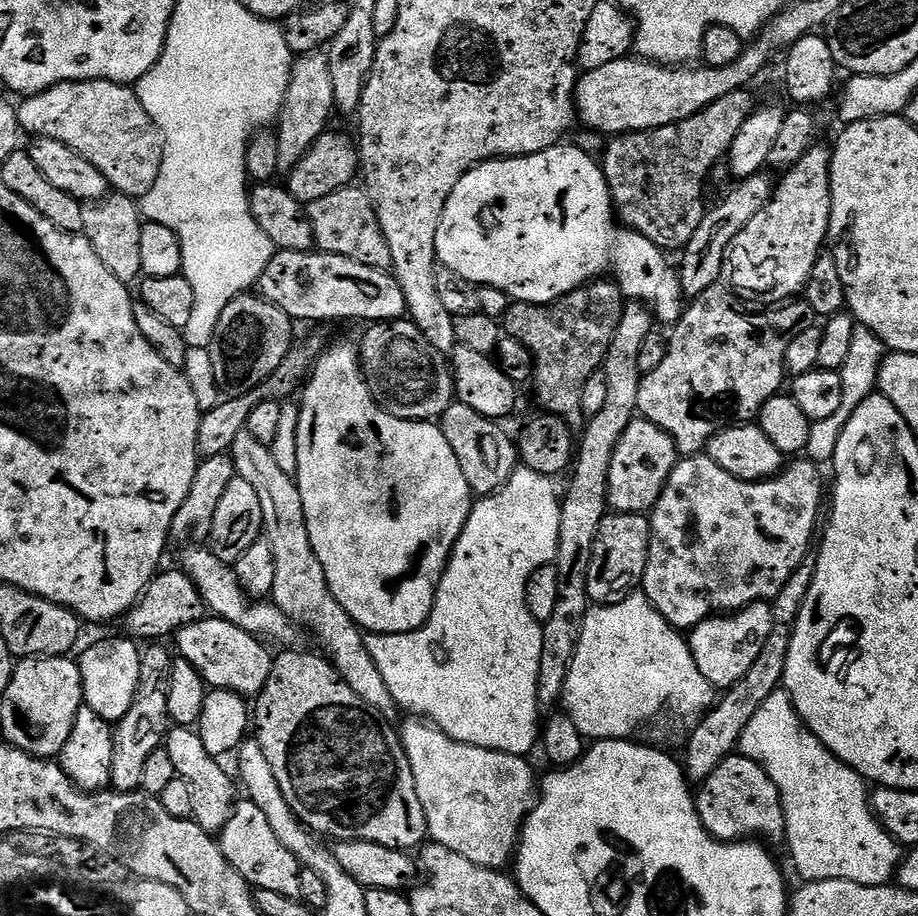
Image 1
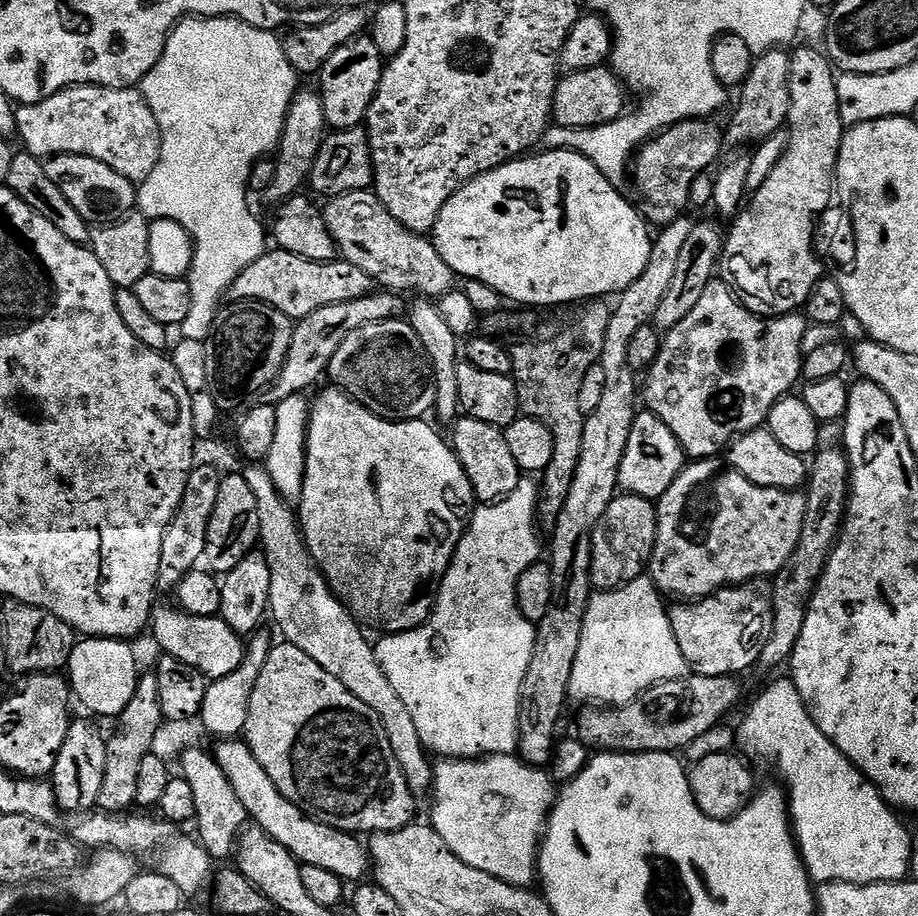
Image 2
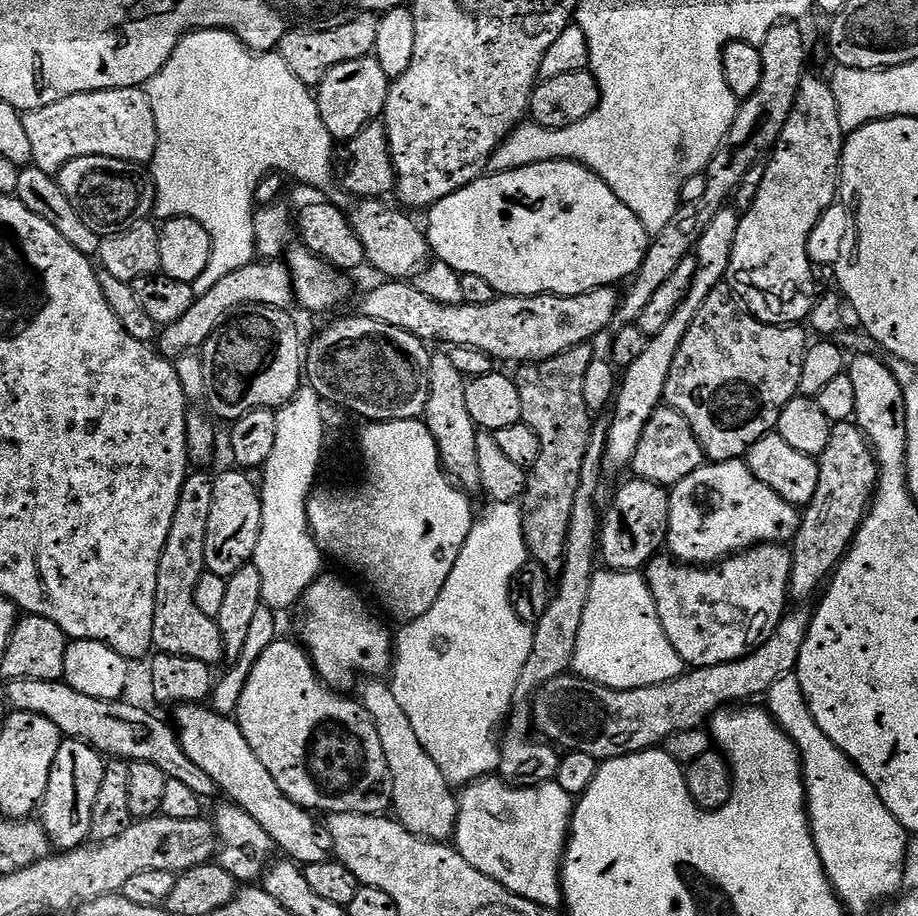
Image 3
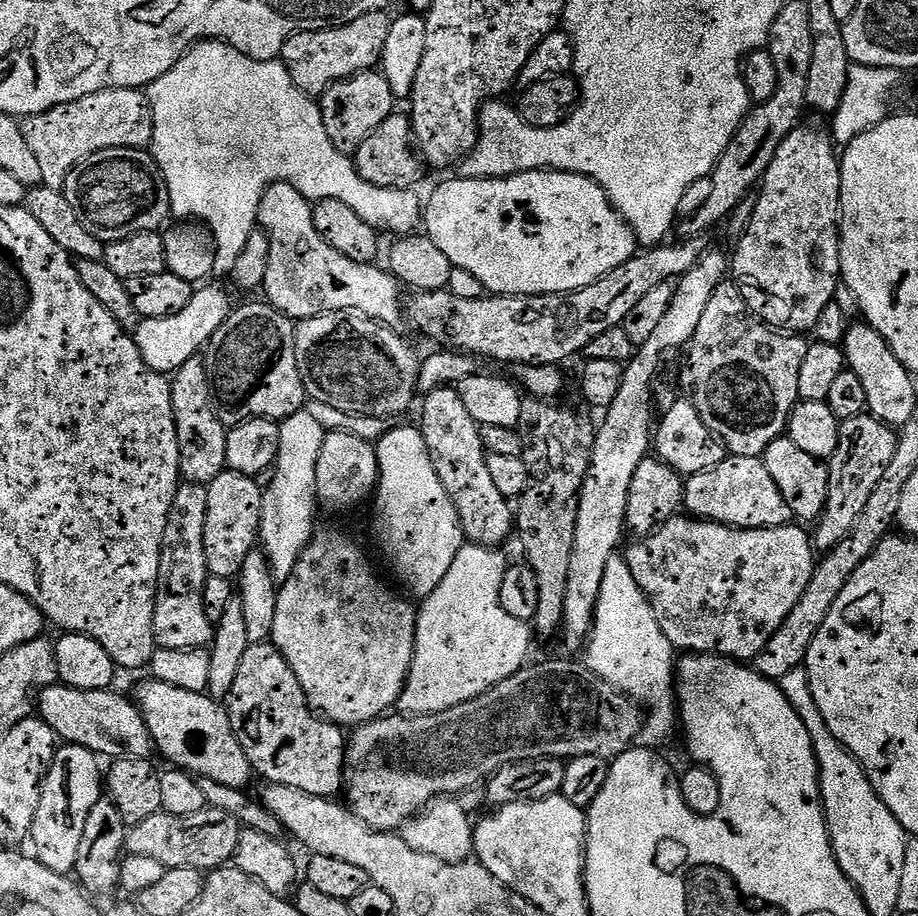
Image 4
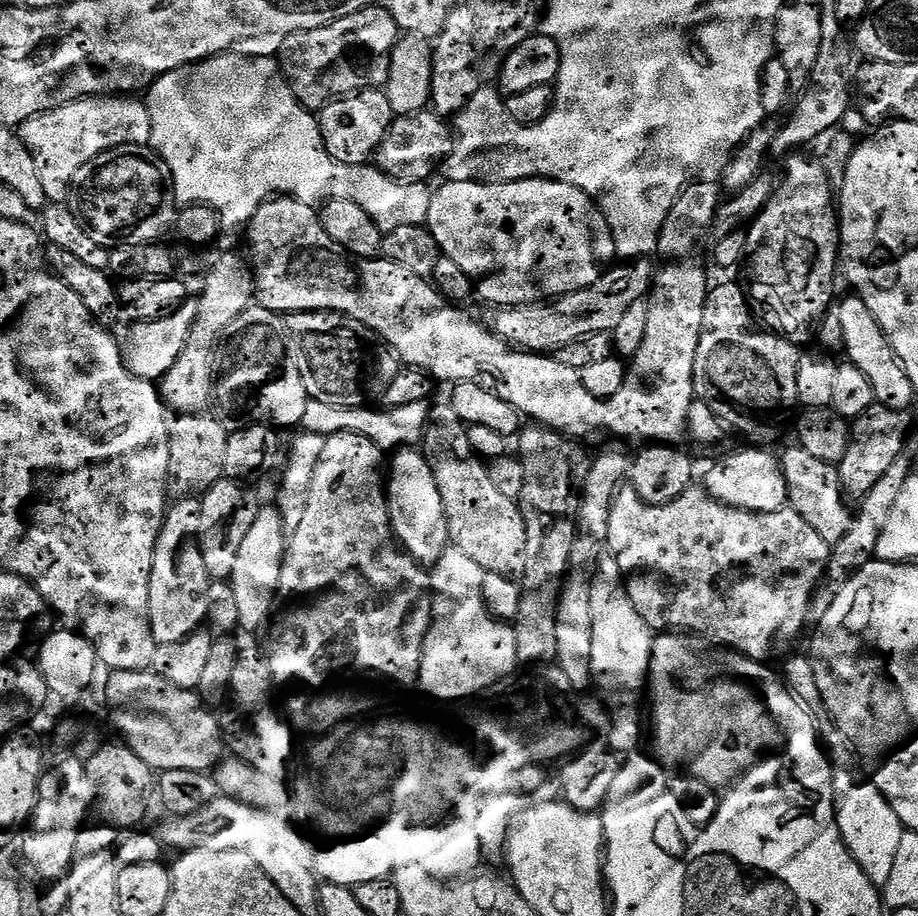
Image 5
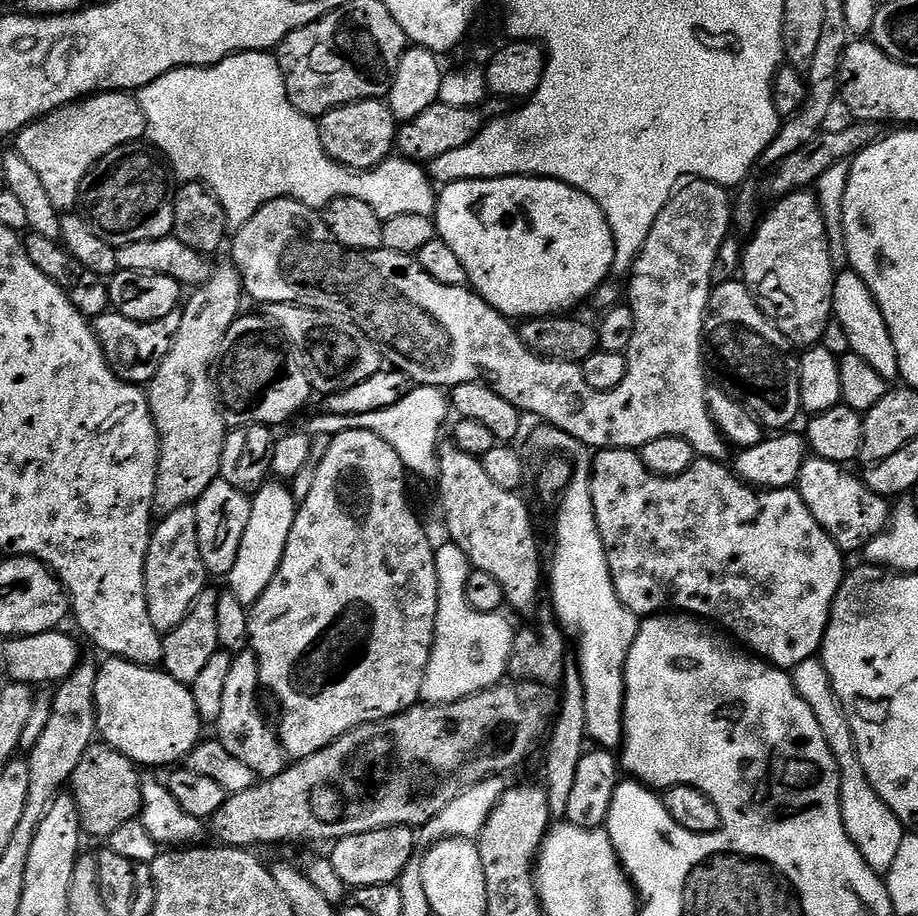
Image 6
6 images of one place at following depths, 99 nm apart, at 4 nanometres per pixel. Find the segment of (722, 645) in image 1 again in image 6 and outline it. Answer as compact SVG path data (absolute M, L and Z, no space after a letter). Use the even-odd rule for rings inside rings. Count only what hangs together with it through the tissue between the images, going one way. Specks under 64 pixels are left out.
M602 448L592 456L592 497L594 518L598 522L598 534L602 538L602 546L606 550L606 562L612 575L614 590L622 606L630 609L636 617L647 618L675 610L680 614L703 618L719 626L725 633L731 634L759 659L767 660L775 668L785 670L794 669L819 653L830 622L832 603L836 601L838 590L844 584L846 556L832 541L830 534L826 534L826 530L818 526L818 518L810 514L806 502L802 502L800 493L795 487L757 490L752 485L745 484L727 463L703 458L697 458L687 472L677 476L656 476L642 462L639 451L630 448Z

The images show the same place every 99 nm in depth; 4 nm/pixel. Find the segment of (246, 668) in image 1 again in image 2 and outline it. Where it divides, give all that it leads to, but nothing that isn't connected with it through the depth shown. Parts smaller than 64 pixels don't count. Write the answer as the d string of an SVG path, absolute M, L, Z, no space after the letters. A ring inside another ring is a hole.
M157 603L152 609L150 633L163 655L178 658L178 662L186 662L186 666L194 666L209 681L226 678L226 674L234 674L238 666L242 666L245 641L219 616L202 618L189 612L183 612L175 603Z

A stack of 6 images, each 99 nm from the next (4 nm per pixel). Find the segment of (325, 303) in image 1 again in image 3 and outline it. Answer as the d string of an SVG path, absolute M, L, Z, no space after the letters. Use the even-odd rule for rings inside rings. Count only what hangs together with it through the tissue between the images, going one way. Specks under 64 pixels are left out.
M283 259L253 262L242 266L242 270L234 270L234 274L226 274L226 278L222 278L222 282L218 282L210 290L206 290L204 296L197 296L195 302L190 306L190 310L186 310L186 314L182 314L182 318L178 318L178 322L163 325L162 331L158 336L158 351L160 355L177 358L176 356L184 356L187 352L194 351L195 348L196 351L203 349L204 343L210 338L210 334L214 334L214 330L219 328L236 309L244 308L248 304L265 304L271 308L282 308L285 310L293 307L292 275Z

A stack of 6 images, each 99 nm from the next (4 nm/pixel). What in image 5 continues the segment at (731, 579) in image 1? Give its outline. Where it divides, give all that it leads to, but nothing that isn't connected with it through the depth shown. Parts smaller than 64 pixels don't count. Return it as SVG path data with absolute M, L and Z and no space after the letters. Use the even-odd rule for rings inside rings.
M744 446L741 452L732 452L721 464L708 472L708 493L732 508L745 508L748 512L777 512L788 504L786 474L779 455L764 446Z

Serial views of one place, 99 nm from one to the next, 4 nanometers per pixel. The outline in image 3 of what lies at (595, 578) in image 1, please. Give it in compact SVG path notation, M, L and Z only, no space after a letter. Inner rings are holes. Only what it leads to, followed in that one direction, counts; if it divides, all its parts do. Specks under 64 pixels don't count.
M631 478L616 492L612 505L607 505L602 516L598 552L602 557L605 569L615 572L640 572L647 569L656 555L665 547L668 538L668 523L670 522L670 492L663 484L655 484L649 480Z

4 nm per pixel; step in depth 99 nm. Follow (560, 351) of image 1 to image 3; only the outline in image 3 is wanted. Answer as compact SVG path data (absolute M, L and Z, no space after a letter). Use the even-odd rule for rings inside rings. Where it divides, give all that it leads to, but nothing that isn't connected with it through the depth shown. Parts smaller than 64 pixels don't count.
M591 343L579 344L570 350L560 352L554 358L549 360L537 360L535 362L524 362L519 365L520 368L514 372L514 379L518 386L518 399L522 402L522 422L526 426L530 426L530 430L534 430L538 434L538 444L540 446L540 453L538 454L538 462L534 462L534 466L528 472L528 489L524 491L522 497L522 511L524 514L524 541L528 547L529 557L535 563L541 564L547 570L549 576L559 577L560 571L564 569L564 547L566 540L570 534L570 514L574 511L574 498L578 498L578 482L582 478L582 464L586 462L586 450L590 446L590 438L592 437L592 430L594 427L594 413L586 406L586 397L582 394L582 386L586 379L586 369L590 366L590 362L594 358L592 352L593 345Z

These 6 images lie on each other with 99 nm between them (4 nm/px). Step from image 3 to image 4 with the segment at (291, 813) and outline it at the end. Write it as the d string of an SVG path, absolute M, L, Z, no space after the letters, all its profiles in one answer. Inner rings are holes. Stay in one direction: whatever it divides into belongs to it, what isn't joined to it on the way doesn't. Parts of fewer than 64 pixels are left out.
M151 678L145 680L145 684L137 690L136 696L134 695L134 703L144 715L144 721L152 735L155 751L161 752L172 763L169 765L191 772L197 778L205 776L214 778L214 782L222 782L226 786L247 789L248 783L254 780L252 764L246 758L246 754L234 734L234 726L230 726L227 707L203 692L178 690L178 686L166 686L166 682L158 682Z

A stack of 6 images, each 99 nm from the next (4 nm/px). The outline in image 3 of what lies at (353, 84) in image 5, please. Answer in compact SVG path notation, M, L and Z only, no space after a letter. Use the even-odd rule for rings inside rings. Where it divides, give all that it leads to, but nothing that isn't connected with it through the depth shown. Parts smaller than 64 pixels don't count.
M361 12L352 17L342 26L314 32L307 26L301 26L288 32L278 45L278 54L294 70L294 74L302 83L309 86L318 86L324 75L334 66L342 62L354 62L354 58L373 55L378 42L378 22L380 16L374 12Z

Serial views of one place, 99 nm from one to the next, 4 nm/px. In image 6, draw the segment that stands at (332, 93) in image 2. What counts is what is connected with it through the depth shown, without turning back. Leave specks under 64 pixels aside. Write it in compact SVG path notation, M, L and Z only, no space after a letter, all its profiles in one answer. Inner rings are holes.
M383 99L359 100L335 108L319 117L318 123L324 153L344 168L366 172L369 168L376 168L393 155L398 123Z

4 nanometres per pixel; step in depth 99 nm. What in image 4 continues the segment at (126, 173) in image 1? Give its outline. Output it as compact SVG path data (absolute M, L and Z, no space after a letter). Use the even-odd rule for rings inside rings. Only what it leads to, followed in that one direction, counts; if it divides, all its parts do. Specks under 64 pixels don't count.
M111 88L27 117L20 129L42 170L43 187L63 189L70 170L90 158L90 154L115 148L147 149L152 143L154 118L148 97L141 89Z

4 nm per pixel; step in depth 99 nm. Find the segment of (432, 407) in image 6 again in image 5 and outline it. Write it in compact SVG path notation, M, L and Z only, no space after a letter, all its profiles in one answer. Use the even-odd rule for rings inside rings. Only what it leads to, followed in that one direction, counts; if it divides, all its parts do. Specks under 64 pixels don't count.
M308 400L299 427L305 432L313 432L324 437L330 437L339 432L357 432L370 438L370 442L374 442L381 450L389 450L388 448L399 450L405 446L419 445L423 441L424 427L428 424L430 411L427 403L410 402L410 406L381 407L380 412L375 412L372 408L375 407L343 408L342 406L330 406L330 402Z

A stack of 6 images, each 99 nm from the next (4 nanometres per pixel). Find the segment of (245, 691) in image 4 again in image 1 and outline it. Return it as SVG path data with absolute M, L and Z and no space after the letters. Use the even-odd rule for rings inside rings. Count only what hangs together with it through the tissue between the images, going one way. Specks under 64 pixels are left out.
M292 650L281 651L284 653L273 659L270 678L254 700L254 738L262 746L270 770L274 770L282 798L286 798L301 824L321 837L333 836L336 842L374 842L401 850L419 849L429 839L428 823L397 729L387 728L380 721L381 713L354 694L323 655L288 651Z

